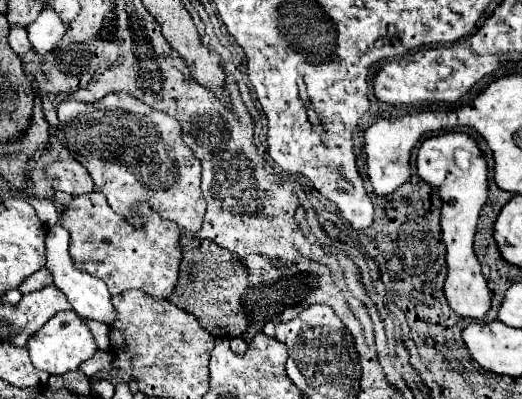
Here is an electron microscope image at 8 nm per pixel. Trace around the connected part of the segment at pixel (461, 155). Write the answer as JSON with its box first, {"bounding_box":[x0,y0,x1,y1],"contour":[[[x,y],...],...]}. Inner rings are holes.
{"bounding_box":[417,133,491,319],"contour":[[[443,133],[429,137],[421,143],[417,153],[417,175],[425,183],[433,183],[433,189],[441,197],[441,239],[445,243],[447,279],[445,299],[449,307],[471,319],[483,319],[491,309],[491,297],[487,281],[481,273],[481,265],[473,253],[473,235],[479,221],[481,207],[487,201],[487,163],[477,147],[475,139],[465,133]]]}

